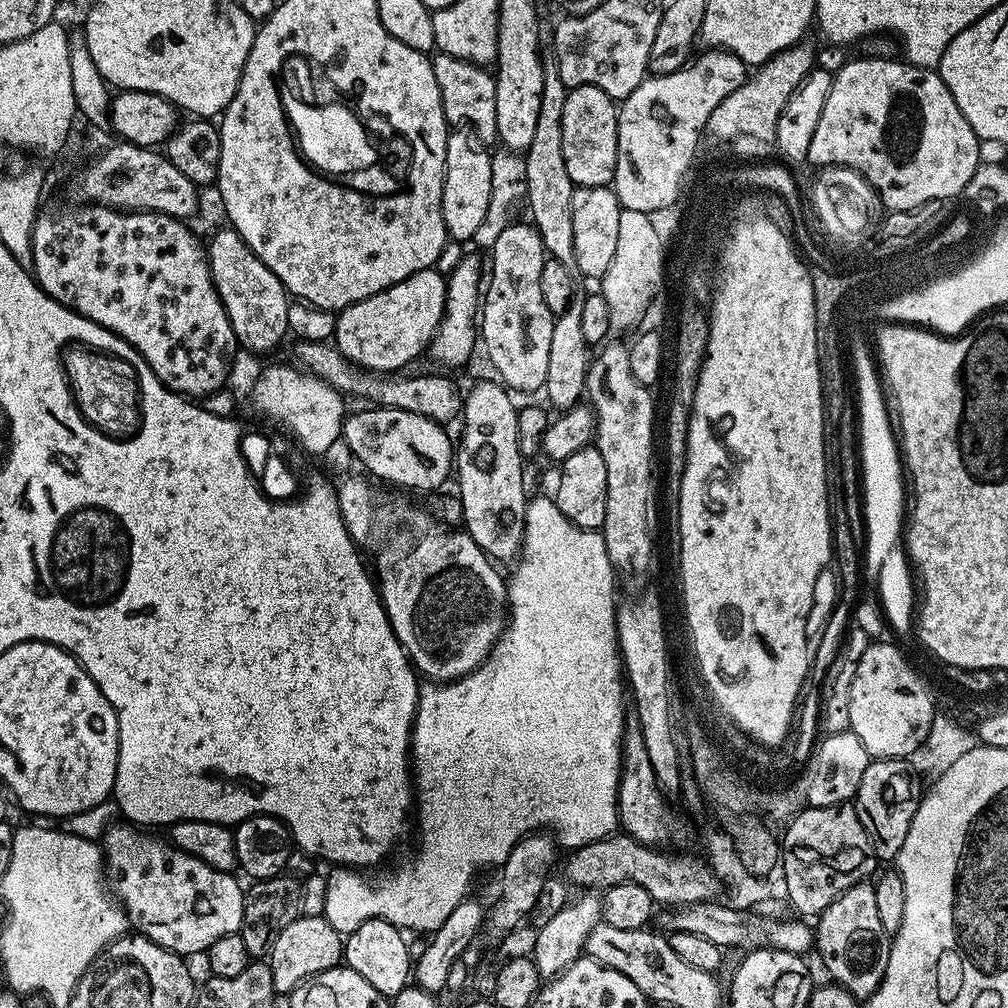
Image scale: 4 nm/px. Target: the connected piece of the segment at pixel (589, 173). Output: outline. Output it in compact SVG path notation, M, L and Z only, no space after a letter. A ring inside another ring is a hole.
M598 86L571 89L562 109L562 158L566 158L566 174L578 188L603 188L615 178L618 158L618 104Z

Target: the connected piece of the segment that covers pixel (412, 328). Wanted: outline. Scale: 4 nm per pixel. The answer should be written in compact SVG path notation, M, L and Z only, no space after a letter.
M435 267L418 270L394 286L343 308L336 318L334 343L350 363L370 372L404 370L415 356L424 356L439 330L446 306L447 279Z

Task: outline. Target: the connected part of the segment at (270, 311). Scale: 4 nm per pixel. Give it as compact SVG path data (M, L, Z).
M223 226L207 241L208 265L212 281L222 298L222 306L234 326L237 345L248 352L272 352L289 335L288 292L280 279L246 246L246 242L231 226Z

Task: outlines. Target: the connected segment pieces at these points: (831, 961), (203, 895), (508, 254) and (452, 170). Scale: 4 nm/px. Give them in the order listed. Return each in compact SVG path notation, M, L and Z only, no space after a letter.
M865 882L850 886L850 890L846 890L830 906L826 906L826 910L815 921L815 955L820 955L825 970L832 975L829 977L840 987L845 988L857 1002L869 1000L874 994L874 990L878 990L878 986L886 974L886 962L890 962L891 949L890 934L882 927L882 922L878 918L878 909L871 883Z
M128 822L119 823L110 825L104 832L104 840L102 839L104 871L111 891L120 901L124 913L128 915L129 925L139 935L153 940L167 952L191 958L199 952L200 955L207 953L210 945L218 942L218 938L226 938L226 934L239 932L245 889L242 884L240 888L233 873L214 870L214 866L176 848L167 839L159 840L158 837L151 836L148 833L151 831L141 830Z
M511 222L502 230L490 256L492 273L489 271L486 276L482 311L478 317L482 350L484 346L489 362L496 367L495 375L513 393L539 393L546 382L550 334L554 334L552 311L542 299L542 266L546 259L544 243L531 223Z
M460 126L449 131L446 142L446 166L444 167L444 185L442 186L442 222L446 222L446 230L453 241L466 240L472 242L478 226L485 221L486 210L490 203L491 160L493 153L467 127Z

